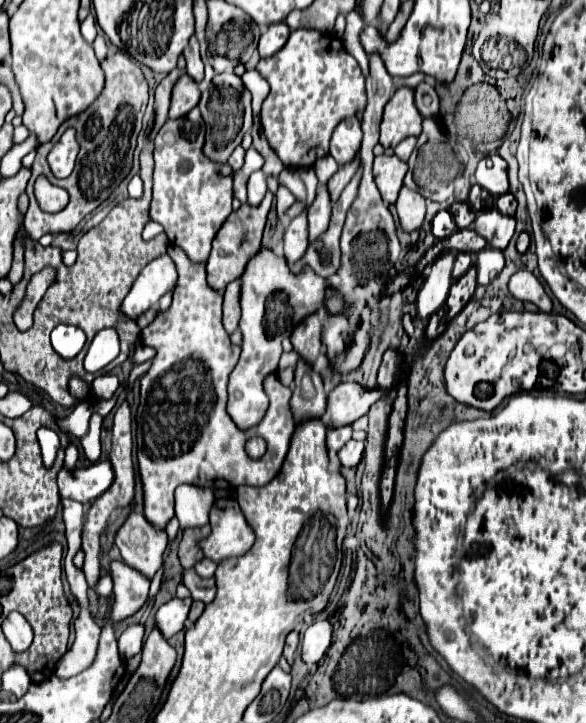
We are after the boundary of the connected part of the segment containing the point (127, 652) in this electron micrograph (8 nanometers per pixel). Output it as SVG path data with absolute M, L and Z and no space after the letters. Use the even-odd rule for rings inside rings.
M132 624L128 626L122 636L118 638L118 650L124 660L130 660L132 656L140 654L142 650L142 640L144 640L144 626L142 624Z

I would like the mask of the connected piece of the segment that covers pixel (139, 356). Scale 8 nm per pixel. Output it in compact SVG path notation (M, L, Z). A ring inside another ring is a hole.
M136 344L136 350L132 354L132 364L142 364L146 360L150 360L154 356L154 348L148 348L148 346L142 346L142 344Z

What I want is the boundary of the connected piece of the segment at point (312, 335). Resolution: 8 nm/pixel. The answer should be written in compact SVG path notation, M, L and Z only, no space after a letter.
M318 314L308 316L302 324L298 324L290 336L290 342L294 346L294 352L308 364L314 364L320 356L322 344L320 344L320 320Z

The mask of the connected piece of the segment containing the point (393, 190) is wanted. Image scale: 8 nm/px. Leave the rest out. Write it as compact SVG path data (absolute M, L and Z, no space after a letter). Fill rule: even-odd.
M382 154L374 158L374 182L386 204L396 202L406 170L408 170L408 164L398 160L398 156Z

